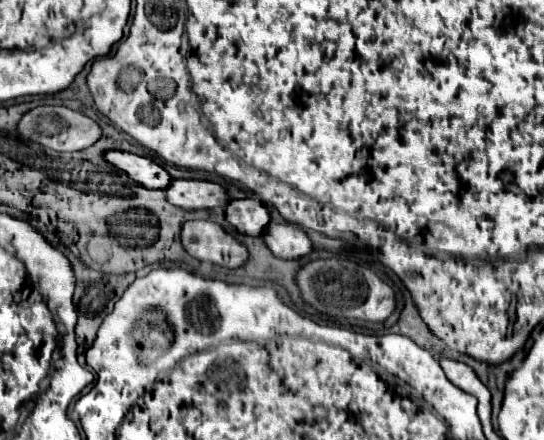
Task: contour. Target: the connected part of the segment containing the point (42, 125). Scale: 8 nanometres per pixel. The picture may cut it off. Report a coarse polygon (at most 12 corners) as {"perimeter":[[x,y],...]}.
{"perimeter":[[39,106],[19,134],[59,152],[91,148],[101,126],[65,106]]}

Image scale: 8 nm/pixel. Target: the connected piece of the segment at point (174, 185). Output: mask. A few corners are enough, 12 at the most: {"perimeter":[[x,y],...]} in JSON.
{"perimeter":[[173,180],[165,194],[183,210],[229,204],[227,190],[207,180]]}

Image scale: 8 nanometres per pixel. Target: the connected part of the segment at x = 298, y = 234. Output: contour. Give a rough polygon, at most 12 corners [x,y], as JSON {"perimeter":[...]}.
{"perimeter":[[271,222],[263,234],[283,260],[311,254],[309,236],[295,224]]}

